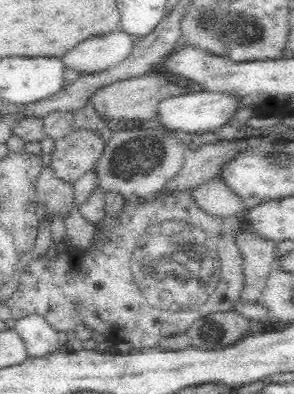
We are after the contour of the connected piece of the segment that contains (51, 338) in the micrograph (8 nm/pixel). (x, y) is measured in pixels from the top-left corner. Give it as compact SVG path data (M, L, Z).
M28 314L19 318L14 329L27 346L29 357L46 356L60 348L57 330L43 316Z

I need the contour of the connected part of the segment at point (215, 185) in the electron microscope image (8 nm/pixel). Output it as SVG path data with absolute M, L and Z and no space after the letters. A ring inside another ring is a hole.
M216 177L190 189L189 194L202 213L221 219L237 216L244 210L243 201L236 197L236 194L233 194L224 182L218 182Z

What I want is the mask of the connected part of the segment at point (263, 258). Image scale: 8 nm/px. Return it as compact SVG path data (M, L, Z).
M238 228L236 244L240 247L241 258L244 258L245 276L245 287L239 300L246 304L258 303L263 298L262 290L273 270L278 242L267 241L256 233Z

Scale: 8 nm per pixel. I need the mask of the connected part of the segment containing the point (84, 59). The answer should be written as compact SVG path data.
M121 28L117 31L96 35L70 52L62 54L62 67L74 70L80 75L93 75L122 62L132 52L134 38Z

